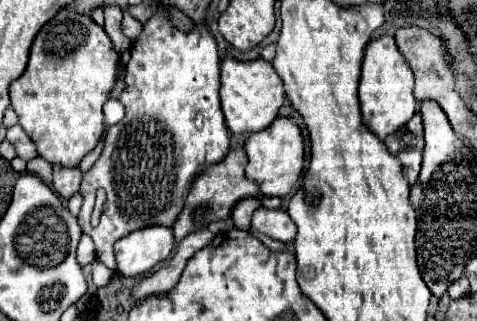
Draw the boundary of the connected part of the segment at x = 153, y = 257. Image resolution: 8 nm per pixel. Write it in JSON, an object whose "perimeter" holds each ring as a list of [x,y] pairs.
{"perimeter":[[[145,227],[115,243],[117,271],[123,277],[137,277],[165,261],[173,249],[173,231],[169,227]]]}

